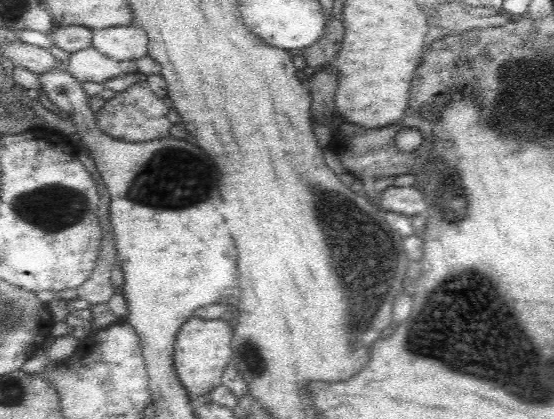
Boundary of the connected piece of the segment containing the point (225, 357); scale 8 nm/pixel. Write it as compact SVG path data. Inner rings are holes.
M196 316L190 317L176 335L173 361L182 386L186 389L189 399L206 395L221 384L226 365L231 362L233 329L228 325L230 317L218 320L206 320Z

